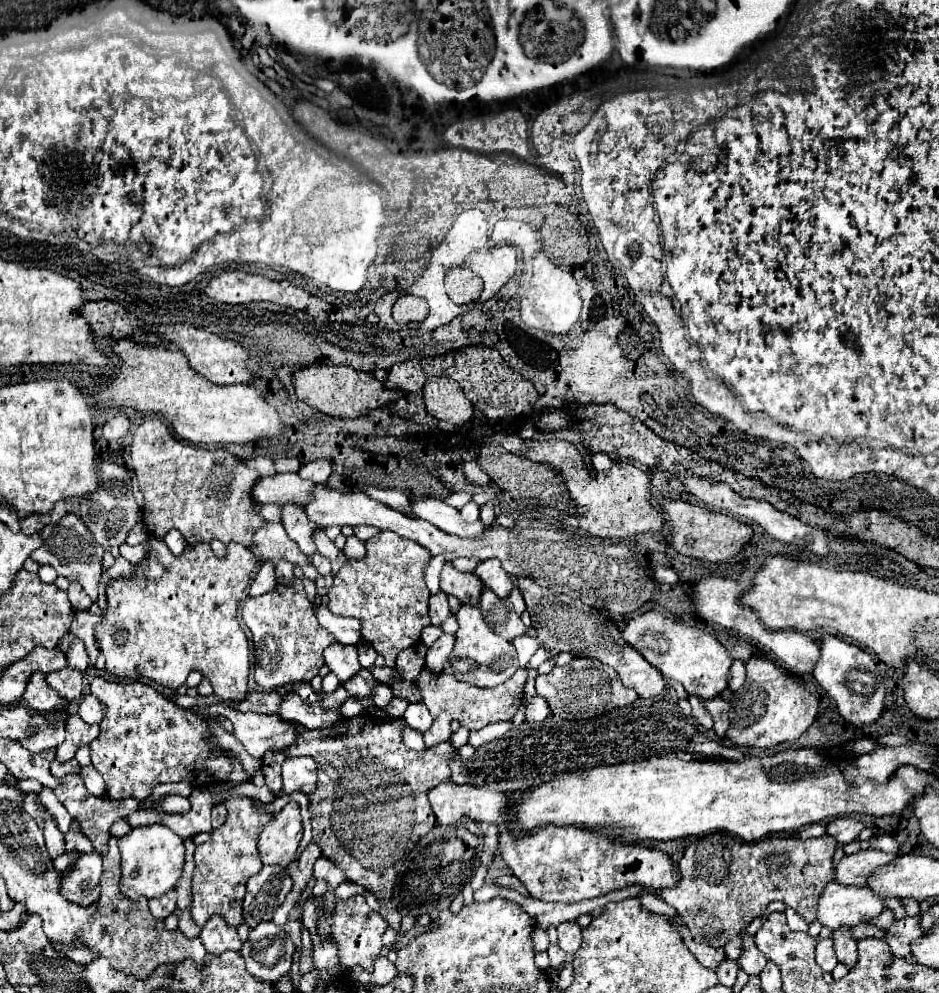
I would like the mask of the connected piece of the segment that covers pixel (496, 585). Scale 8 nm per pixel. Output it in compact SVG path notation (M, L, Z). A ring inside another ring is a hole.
M490 558L490 560L484 560L476 566L474 574L484 582L486 588L490 588L496 596L500 598L506 598L512 590L512 580L510 580L510 574L504 572L504 568L500 566L498 558Z

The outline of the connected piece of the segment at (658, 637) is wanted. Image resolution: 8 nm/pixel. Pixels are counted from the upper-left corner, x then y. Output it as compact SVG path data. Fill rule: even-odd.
M650 610L632 618L622 630L622 638L652 666L656 666L662 676L678 680L688 694L696 694L698 698L706 700L718 696L722 690L728 688L728 670L732 664L728 650L712 634L696 626L680 624L660 612Z

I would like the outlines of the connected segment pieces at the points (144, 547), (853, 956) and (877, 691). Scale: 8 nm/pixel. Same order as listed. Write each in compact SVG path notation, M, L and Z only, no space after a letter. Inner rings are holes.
M122 544L120 546L120 556L124 556L128 562L136 564L136 562L142 562L146 558L146 554L150 552L148 544L138 544L138 546L128 546L128 544Z
M840 928L840 930L832 932L832 940L834 940L838 962L846 964L848 970L852 970L858 962L858 948L856 948L856 940L848 934L848 930L850 928Z
M824 636L820 646L822 646L822 658L818 660L818 666L812 672L816 682L834 698L840 716L848 724L852 726L874 724L884 710L886 686L880 684L878 668L872 656L862 648L848 644L836 636Z

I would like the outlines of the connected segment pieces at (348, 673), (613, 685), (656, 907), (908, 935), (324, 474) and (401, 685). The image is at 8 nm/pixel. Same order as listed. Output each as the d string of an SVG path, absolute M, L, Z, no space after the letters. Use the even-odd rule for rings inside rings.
M334 642L332 646L328 646L324 650L324 660L326 660L326 666L330 668L330 672L334 672L340 682L346 682L362 668L358 662L356 648L344 646L340 642Z
M576 658L570 664L554 666L554 670L548 674L540 674L536 678L536 694L542 698L554 698L552 714L562 720L594 718L608 710L630 706L638 698L634 690L622 686L618 674L610 666L602 664L600 660L590 660L590 658ZM580 694L592 694L592 698L580 698Z
M639 894L637 898L638 900L640 900L642 906L644 906L644 908L646 908L647 910L656 912L658 914L663 914L668 917L677 916L677 911L675 908L671 907L654 895Z
M918 916L914 918L904 918L894 922L888 930L886 930L886 942L894 954L894 958L912 958L910 954L910 942L914 938L920 938L922 928L918 926Z
M314 460L314 462L302 464L302 468L300 468L298 474L302 478L306 478L306 480L316 482L316 484L324 484L324 482L328 482L328 478L332 474L332 468L330 468L328 460Z
M402 680L393 685L393 695L407 699L410 703L418 703L423 700L414 683L406 680Z

